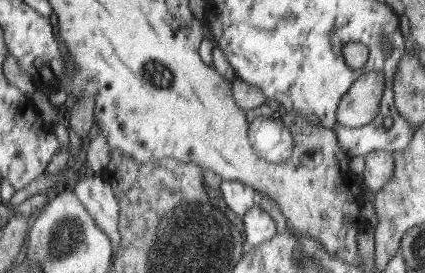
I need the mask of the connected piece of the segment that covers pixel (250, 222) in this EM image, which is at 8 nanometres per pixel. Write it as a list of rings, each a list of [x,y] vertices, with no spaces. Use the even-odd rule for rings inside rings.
[[[259,205],[253,206],[247,213],[244,213],[242,220],[245,227],[245,237],[250,248],[259,247],[277,234],[275,221],[267,212],[259,208]]]

